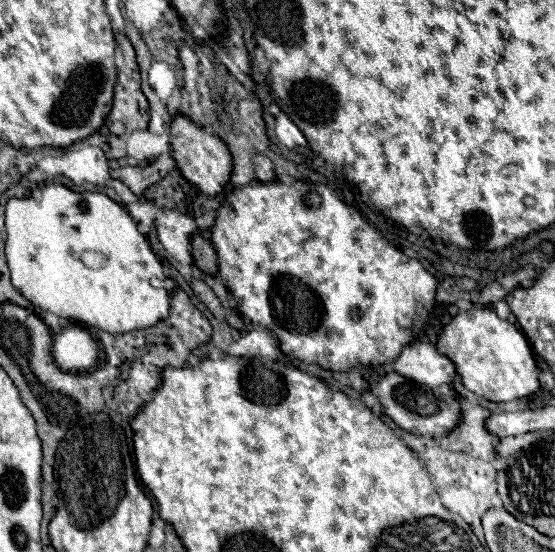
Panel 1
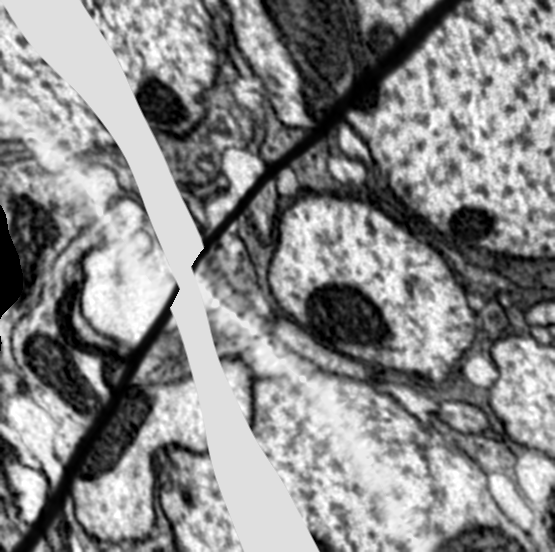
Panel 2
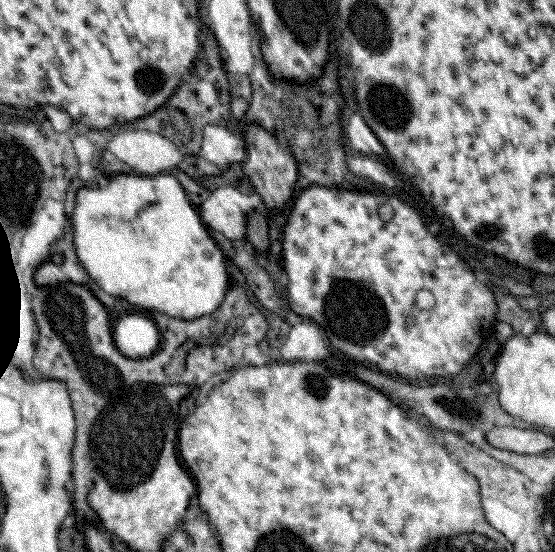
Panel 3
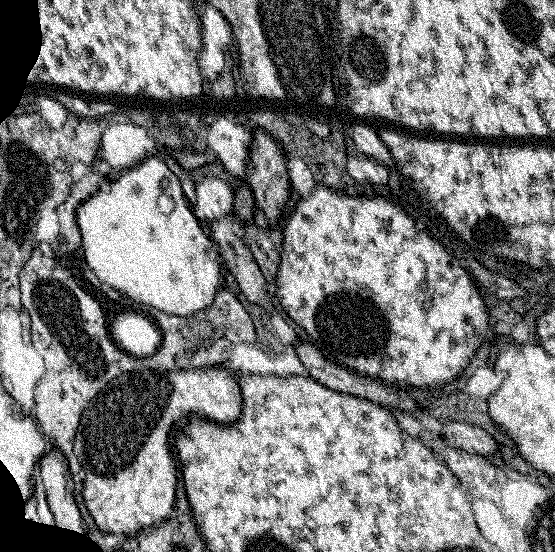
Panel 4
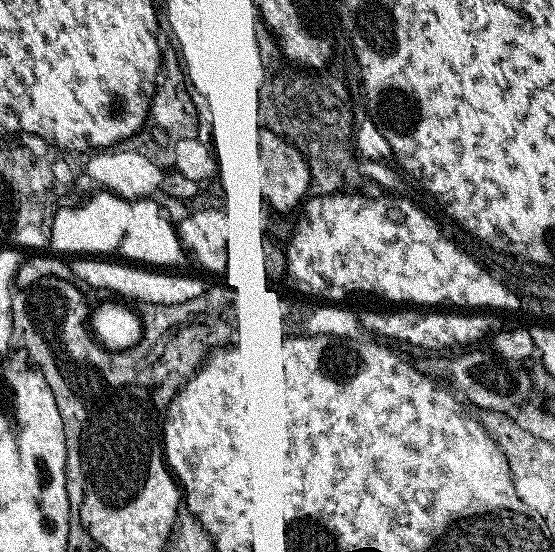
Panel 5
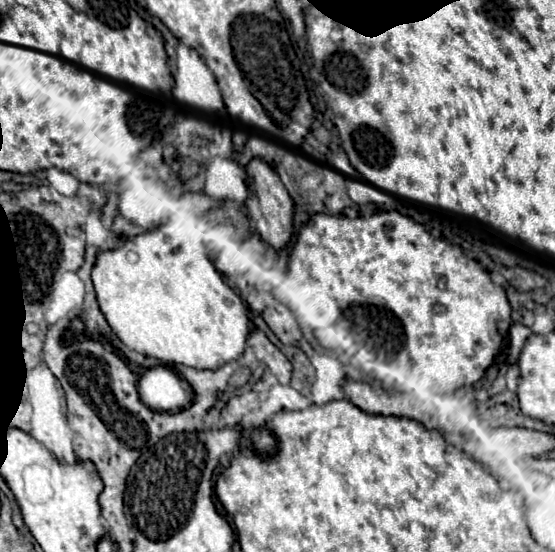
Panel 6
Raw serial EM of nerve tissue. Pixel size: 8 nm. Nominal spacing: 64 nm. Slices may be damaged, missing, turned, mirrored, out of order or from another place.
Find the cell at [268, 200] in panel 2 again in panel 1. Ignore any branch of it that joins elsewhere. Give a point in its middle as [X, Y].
[203, 161]

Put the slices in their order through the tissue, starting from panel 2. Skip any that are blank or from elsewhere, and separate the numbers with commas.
2, 4, 6, 3, 5, 1

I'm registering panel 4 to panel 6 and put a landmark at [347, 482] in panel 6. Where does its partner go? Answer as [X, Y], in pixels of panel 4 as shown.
[299, 448]

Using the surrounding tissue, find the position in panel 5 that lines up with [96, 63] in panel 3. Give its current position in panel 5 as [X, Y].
[64, 89]

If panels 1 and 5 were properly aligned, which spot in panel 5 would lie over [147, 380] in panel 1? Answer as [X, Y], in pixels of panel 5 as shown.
[182, 355]

